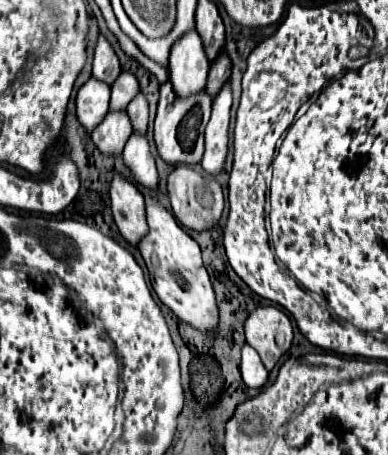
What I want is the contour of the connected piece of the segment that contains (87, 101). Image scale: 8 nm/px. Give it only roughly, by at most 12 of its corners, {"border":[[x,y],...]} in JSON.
{"border":[[91,77],[77,93],[87,135],[109,111],[109,87]]}

